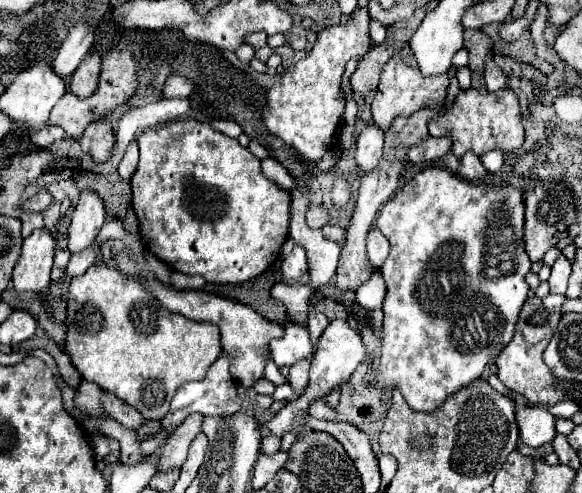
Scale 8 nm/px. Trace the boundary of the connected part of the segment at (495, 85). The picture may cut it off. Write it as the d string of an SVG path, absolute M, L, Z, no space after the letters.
M488 56L488 64L486 64L486 72L484 72L484 80L486 80L486 88L488 92L498 92L508 88L508 78L504 76L504 72L492 62L492 56Z

